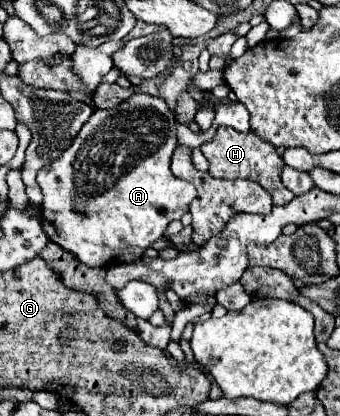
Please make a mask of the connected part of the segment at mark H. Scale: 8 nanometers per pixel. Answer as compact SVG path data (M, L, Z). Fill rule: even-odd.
M218 126L216 136L210 142L202 144L200 150L206 156L206 160L210 162L210 174L214 178L226 178L226 180L246 178L246 180L254 180L254 182L262 184L268 192L272 192L274 206L288 204L294 198L294 194L290 194L280 182L280 174L282 174L282 168L284 168L282 156L276 152L274 144L262 140L256 132L248 130L244 134L244 132L238 132L238 130L230 128L230 126Z

